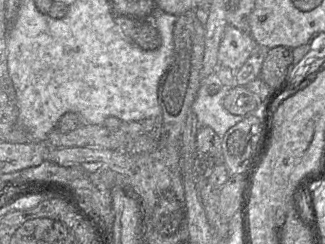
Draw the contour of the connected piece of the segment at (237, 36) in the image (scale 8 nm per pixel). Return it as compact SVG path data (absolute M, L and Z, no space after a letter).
M227 24L219 45L218 63L233 71L237 71L242 67L257 46L258 44L250 33L243 32Z

